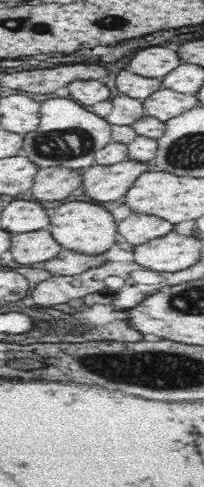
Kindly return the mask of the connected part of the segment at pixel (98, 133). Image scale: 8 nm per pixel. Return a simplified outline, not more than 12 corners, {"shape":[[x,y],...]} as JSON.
{"shape":[[75,99],[41,103],[22,153],[40,168],[85,168],[112,142]]}

